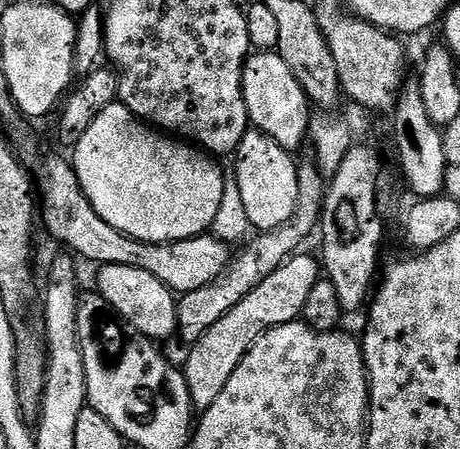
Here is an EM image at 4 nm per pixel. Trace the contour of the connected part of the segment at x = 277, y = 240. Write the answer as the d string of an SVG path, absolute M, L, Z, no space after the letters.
M313 161L298 162L297 176L299 177L299 205L295 209L292 221L284 223L279 229L254 234L241 248L246 247L238 255L236 252L230 258L229 266L225 268L225 272L219 278L203 285L203 289L184 292L178 298L176 338L182 339L185 345L192 345L200 341L203 333L207 333L207 329L211 329L211 325L215 325L215 321L219 321L224 315L231 313L231 309L235 309L235 305L239 305L239 301L243 301L243 297L247 297L247 293L251 293L251 289L255 289L255 285L267 281L267 277L271 277L271 273L275 273L275 269L279 269L279 265L287 262L292 255L298 254L304 248L301 246L304 245L305 238L312 231L314 234L318 230L321 221L321 207L325 203L327 179L321 175L320 169Z

